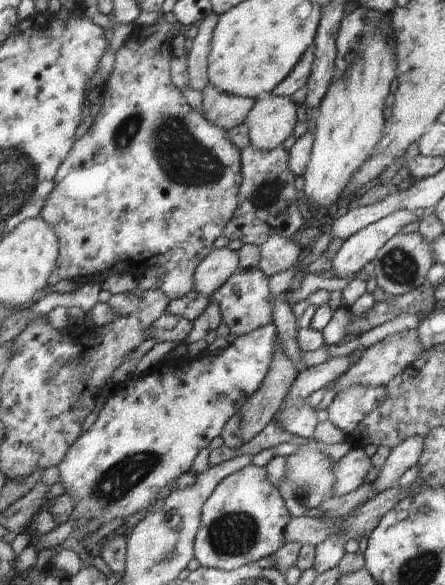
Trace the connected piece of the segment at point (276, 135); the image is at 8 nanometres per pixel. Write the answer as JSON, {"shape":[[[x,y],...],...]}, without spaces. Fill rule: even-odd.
{"shape":[[[262,94],[245,118],[249,143],[263,151],[281,146],[296,125],[295,104],[283,96]]]}

